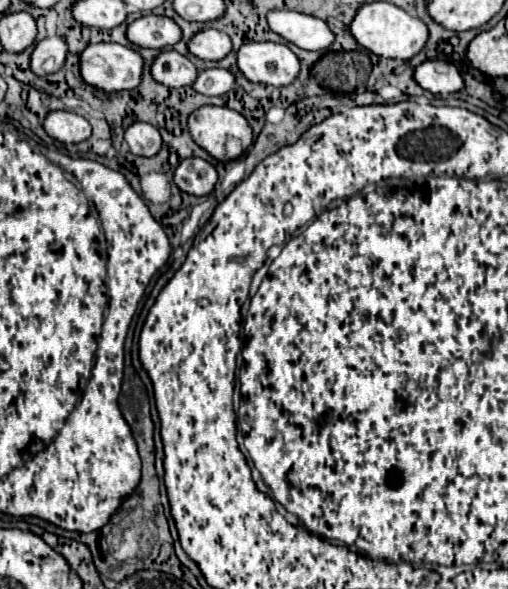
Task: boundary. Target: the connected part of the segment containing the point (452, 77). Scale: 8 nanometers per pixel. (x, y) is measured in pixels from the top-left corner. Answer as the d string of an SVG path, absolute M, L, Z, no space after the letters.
M424 61L416 67L414 79L434 95L448 95L464 89L464 79L456 65L448 61Z

